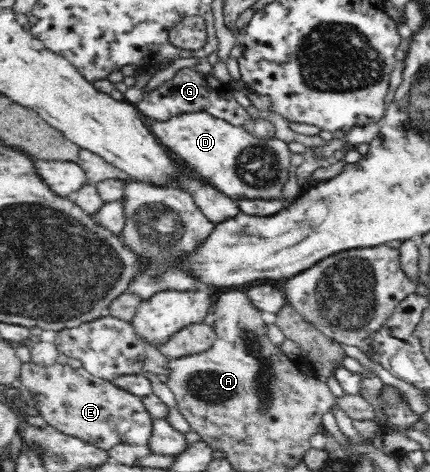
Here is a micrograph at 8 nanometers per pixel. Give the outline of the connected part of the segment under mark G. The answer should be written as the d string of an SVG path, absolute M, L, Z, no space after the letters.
M191 67L176 70L176 74L170 80L166 80L158 88L146 92L143 100L140 100L140 103L136 105L146 120L162 120L179 112L200 111L212 113L212 116L227 120L236 126L242 126L244 122L253 118L246 107L236 102L230 84L220 82L211 72L200 72L200 70L194 70Z

